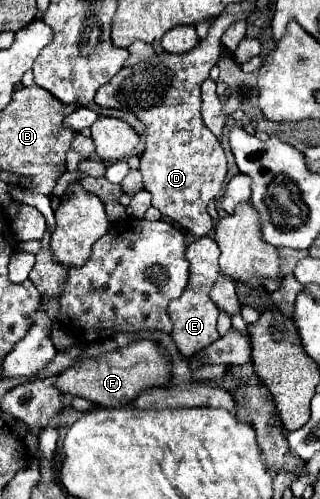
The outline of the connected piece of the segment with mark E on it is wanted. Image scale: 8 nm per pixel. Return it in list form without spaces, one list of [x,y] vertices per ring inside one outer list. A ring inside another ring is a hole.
[[[208,235],[196,239],[194,243],[190,243],[186,247],[186,259],[190,263],[190,279],[188,279],[184,293],[178,299],[170,301],[170,305],[168,305],[168,315],[170,315],[172,325],[174,325],[170,335],[172,335],[178,351],[184,357],[192,357],[194,353],[208,347],[210,343],[214,343],[220,337],[216,331],[218,309],[210,299],[210,289],[218,277],[218,257],[220,257],[220,249],[218,249],[216,241]]]

